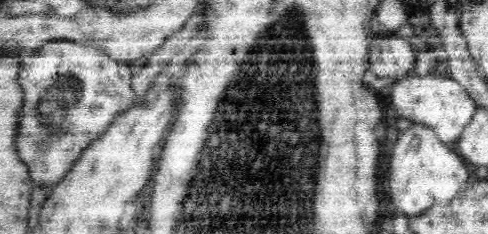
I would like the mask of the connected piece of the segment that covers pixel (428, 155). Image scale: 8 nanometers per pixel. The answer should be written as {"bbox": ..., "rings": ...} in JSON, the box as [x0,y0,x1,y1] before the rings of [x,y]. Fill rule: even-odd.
{"bbox":[388,123,472,216],"rings":[[[412,123],[398,136],[391,150],[388,189],[397,208],[401,208],[407,216],[417,216],[437,202],[443,204],[457,198],[459,188],[467,184],[472,175],[463,158],[453,151],[449,143],[439,140],[431,127]]]}

